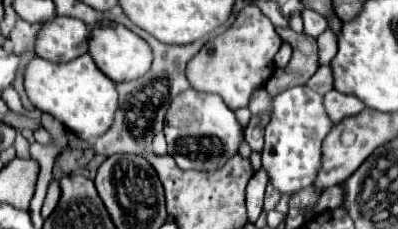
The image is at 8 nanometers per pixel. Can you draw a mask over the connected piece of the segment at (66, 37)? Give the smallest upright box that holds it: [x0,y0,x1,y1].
[34,17,88,63]

